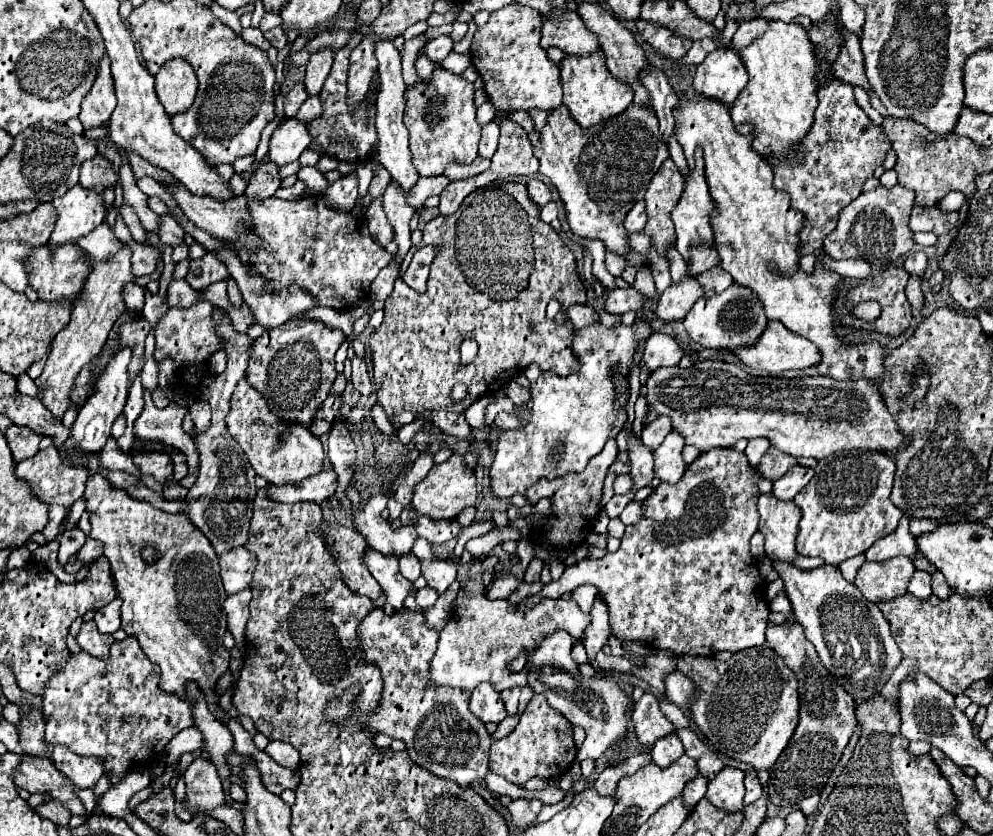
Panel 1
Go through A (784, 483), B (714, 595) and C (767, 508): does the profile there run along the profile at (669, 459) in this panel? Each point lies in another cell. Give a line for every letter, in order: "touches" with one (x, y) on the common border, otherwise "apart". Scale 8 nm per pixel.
A: apart
B: touches (679, 478)
C: apart

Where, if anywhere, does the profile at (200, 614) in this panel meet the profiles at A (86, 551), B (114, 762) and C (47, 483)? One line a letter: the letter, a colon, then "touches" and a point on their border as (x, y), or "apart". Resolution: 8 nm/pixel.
A: touches (99, 541)
B: touches (157, 665)
C: touches (85, 484)

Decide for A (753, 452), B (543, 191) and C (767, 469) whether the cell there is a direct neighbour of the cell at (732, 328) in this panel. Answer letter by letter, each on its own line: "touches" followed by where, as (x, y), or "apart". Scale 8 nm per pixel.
A: apart
B: apart
C: apart

